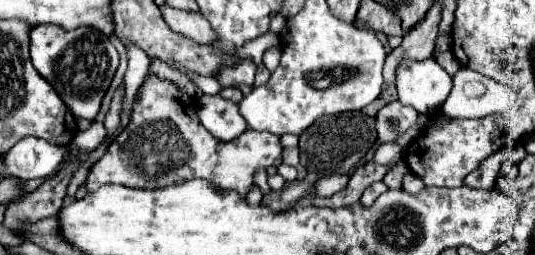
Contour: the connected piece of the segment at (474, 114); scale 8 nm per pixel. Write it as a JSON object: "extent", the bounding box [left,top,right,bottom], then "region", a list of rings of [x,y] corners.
{"extent":[422,67,516,131],"region":[[[460,67],[454,75],[453,87],[450,92],[450,97],[442,105],[442,109],[436,115],[430,115],[428,121],[422,125],[422,131],[426,131],[430,125],[436,123],[436,119],[444,117],[444,119],[478,119],[478,117],[488,117],[494,113],[502,113],[506,109],[512,107],[512,101],[516,99],[514,91],[508,89],[506,85],[500,85],[498,81],[480,75],[468,67]]]}

